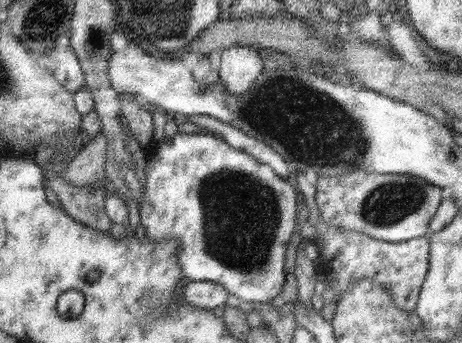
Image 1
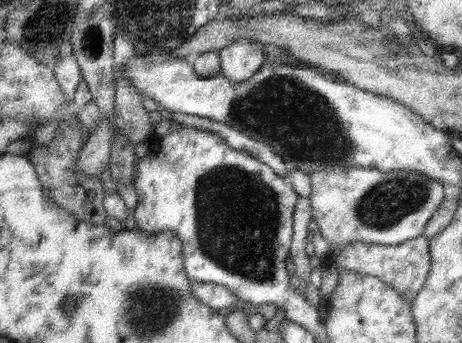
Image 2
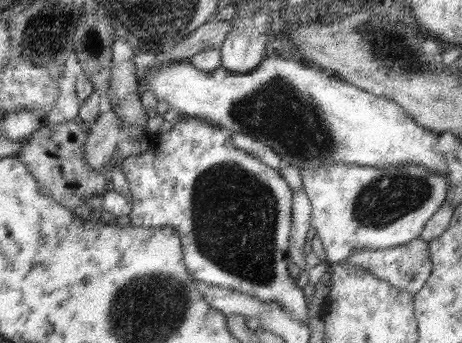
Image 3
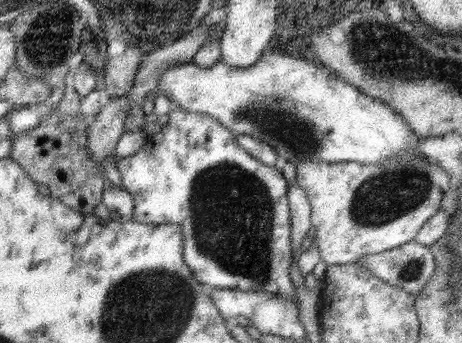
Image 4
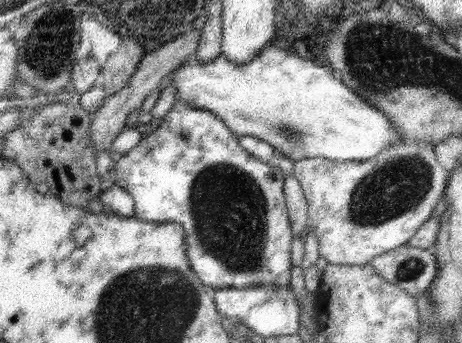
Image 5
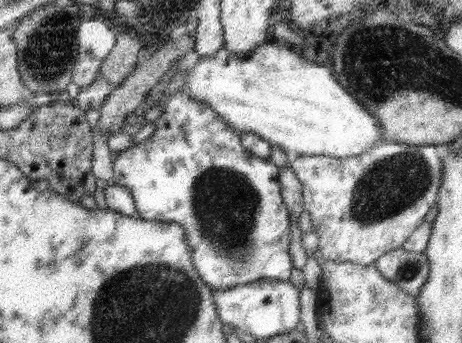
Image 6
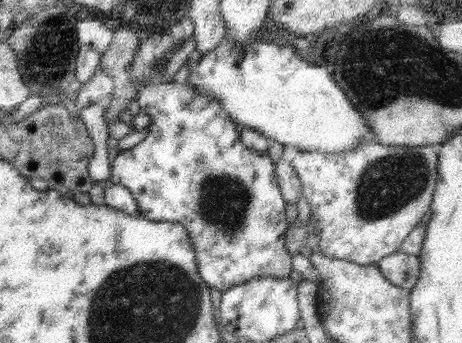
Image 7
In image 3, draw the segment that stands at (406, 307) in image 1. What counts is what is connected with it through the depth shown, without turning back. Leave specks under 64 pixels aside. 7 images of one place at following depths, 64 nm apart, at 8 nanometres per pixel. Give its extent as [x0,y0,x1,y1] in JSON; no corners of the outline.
[347,240,433,296]

